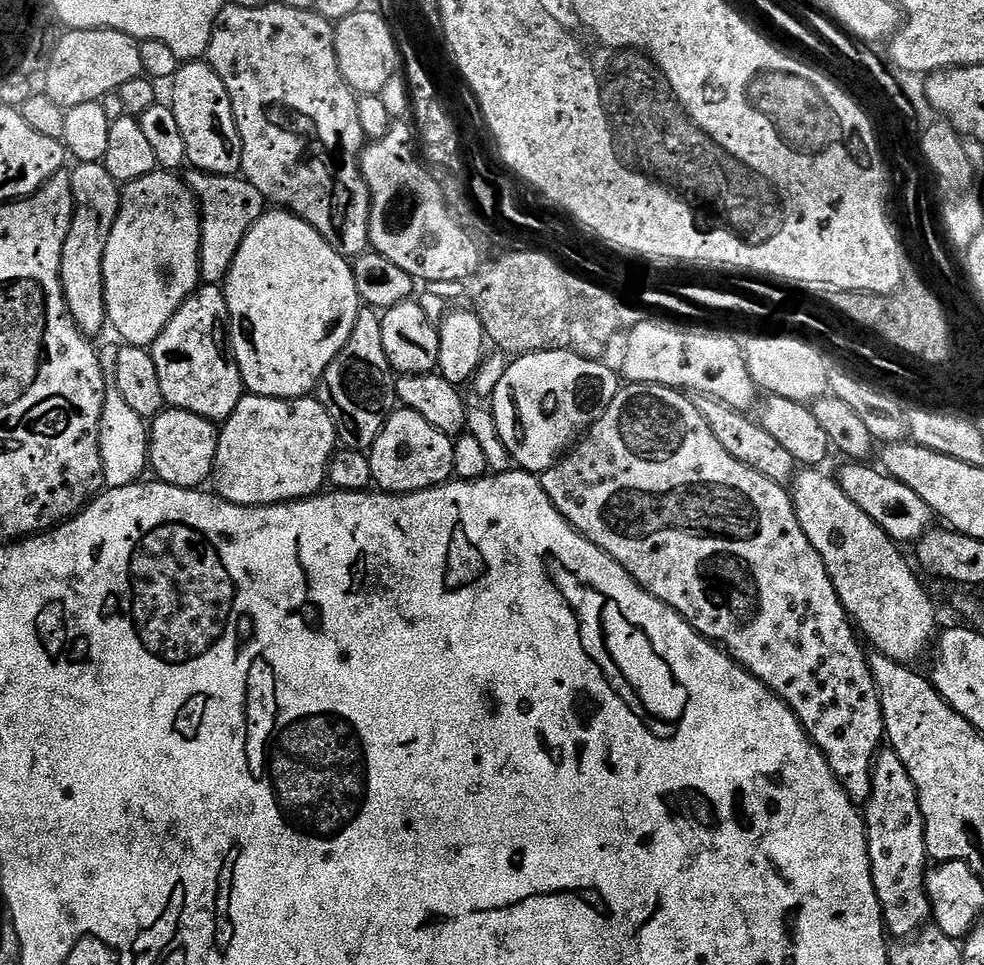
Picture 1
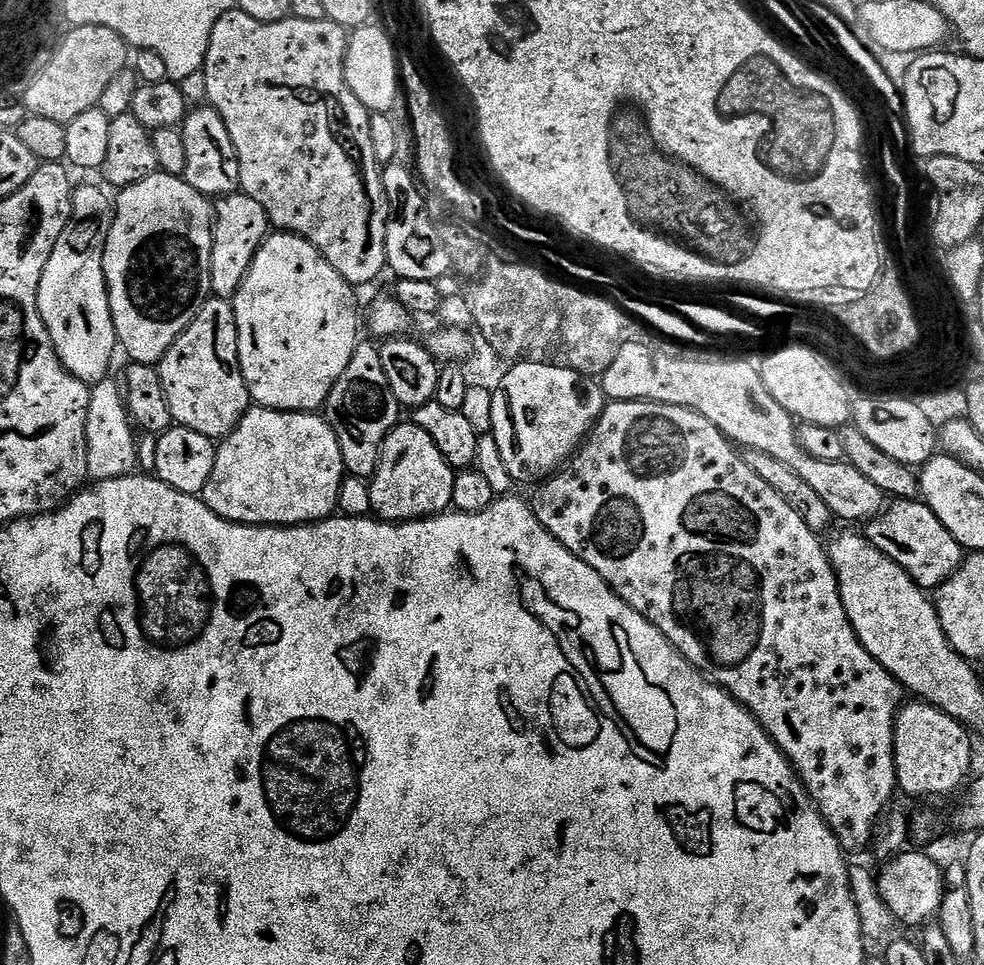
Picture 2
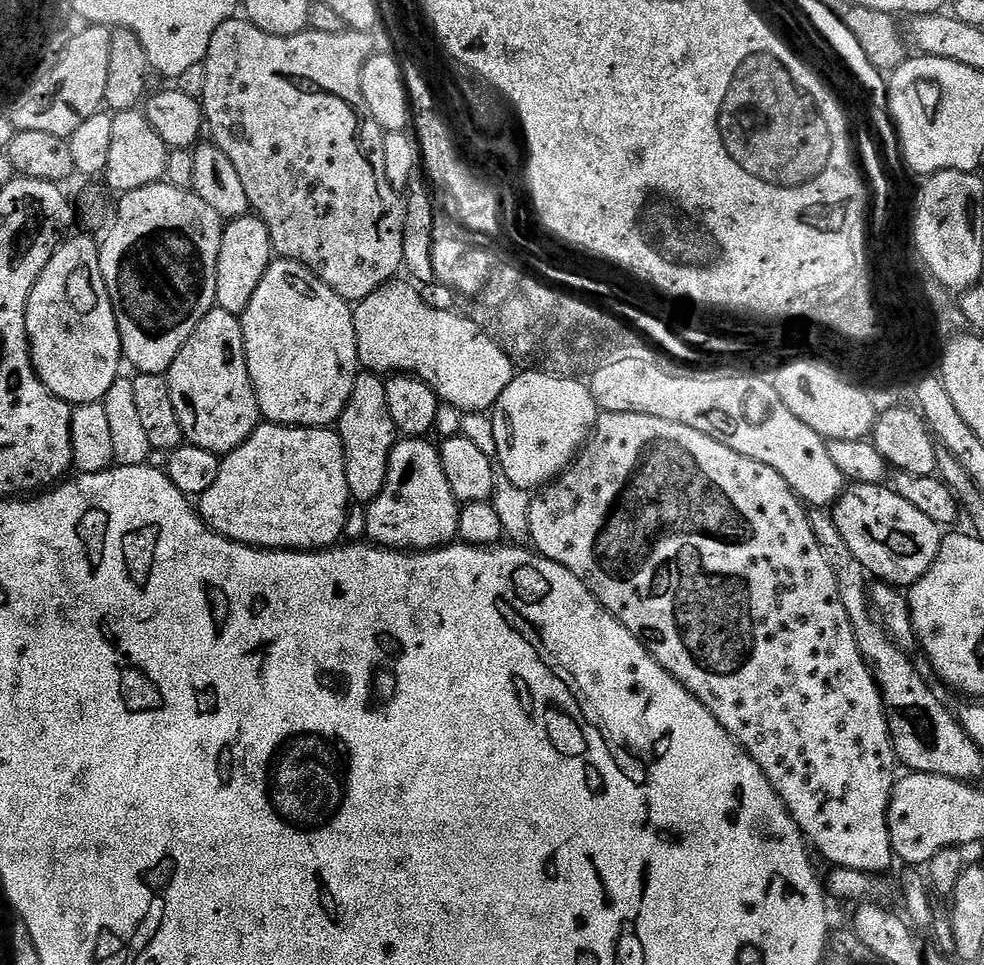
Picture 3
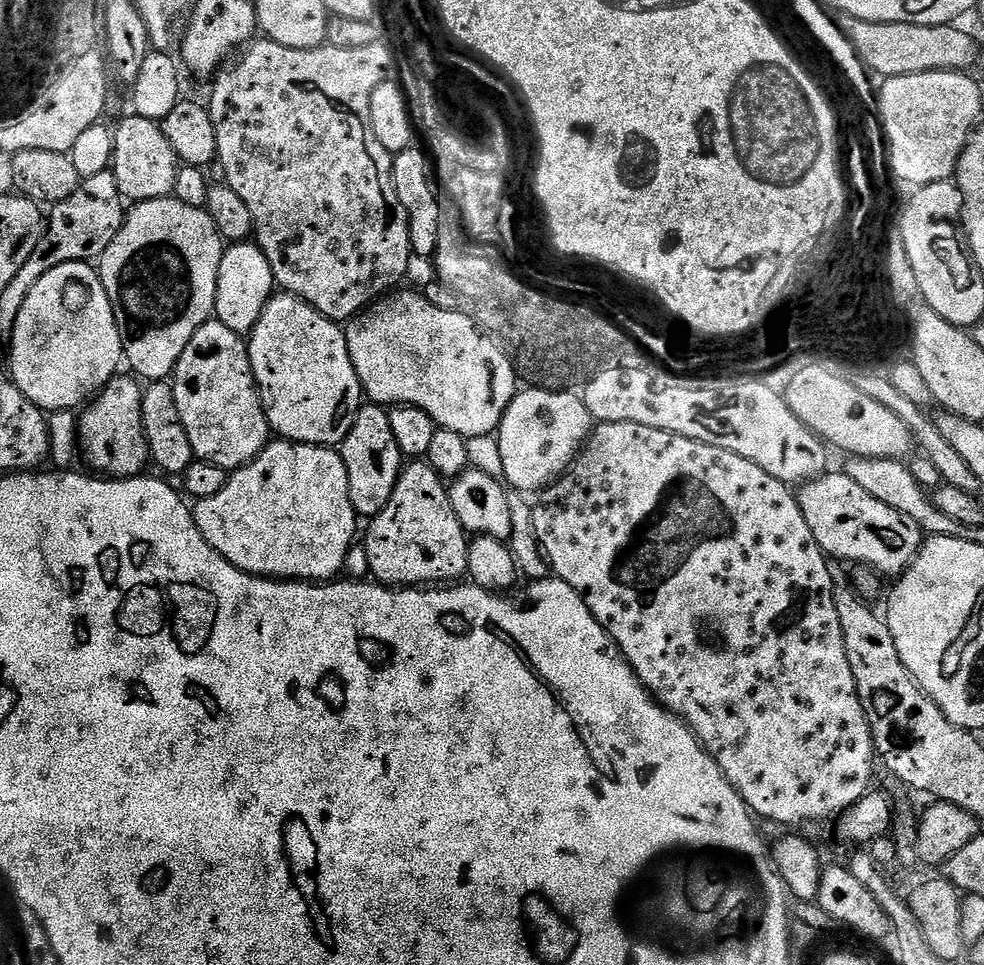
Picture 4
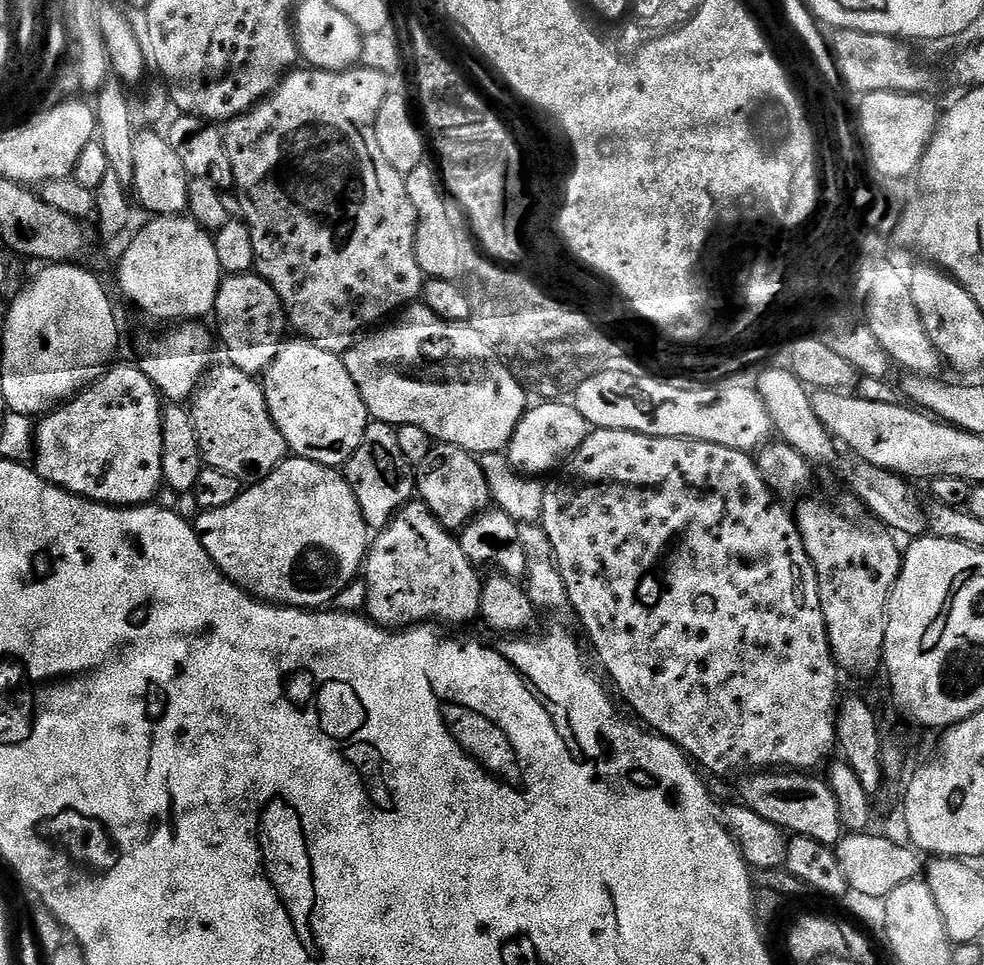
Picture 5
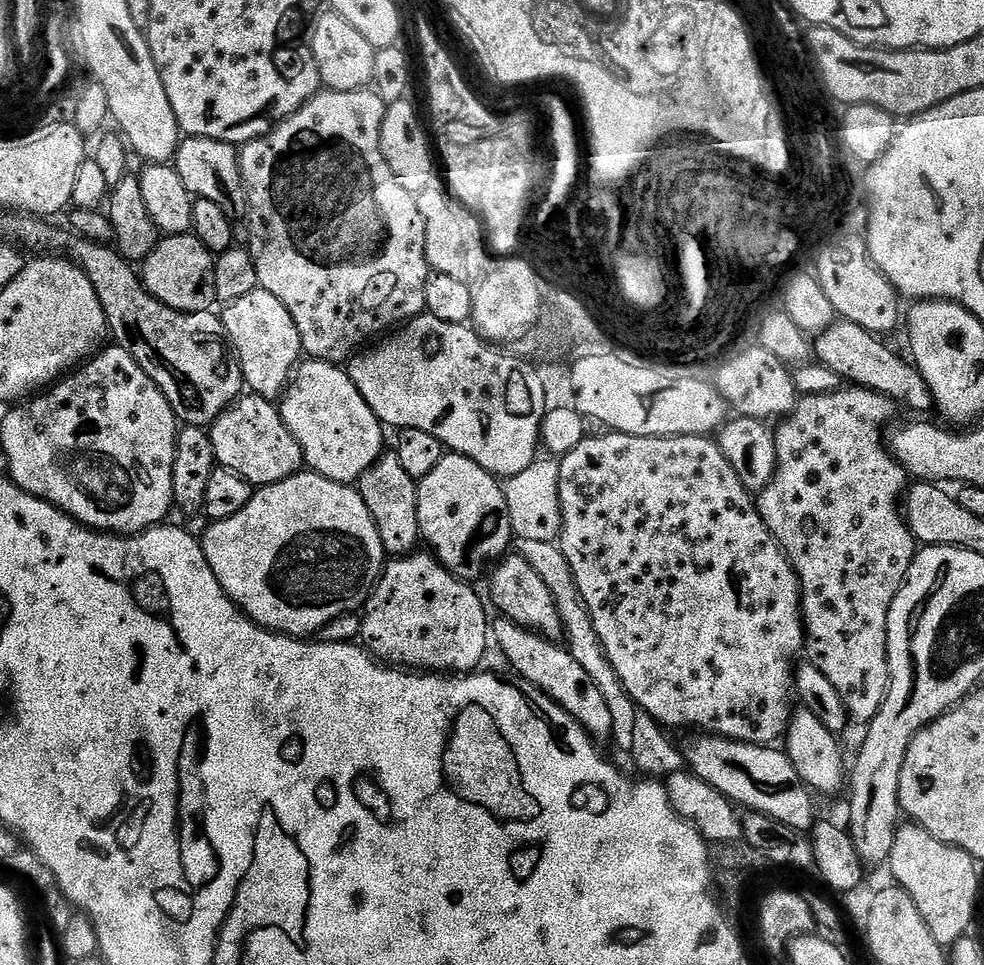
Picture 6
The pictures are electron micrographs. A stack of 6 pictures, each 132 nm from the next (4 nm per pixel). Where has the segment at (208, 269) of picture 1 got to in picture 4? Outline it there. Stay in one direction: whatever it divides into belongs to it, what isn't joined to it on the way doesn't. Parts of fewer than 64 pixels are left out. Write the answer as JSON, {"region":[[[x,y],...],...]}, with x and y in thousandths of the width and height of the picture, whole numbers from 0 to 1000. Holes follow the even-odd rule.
{"region":[[[240,251],[229,256],[226,276],[222,276],[218,331],[234,338],[234,342],[254,346],[262,330],[266,330],[266,321],[271,317],[272,310],[278,306],[280,297],[282,293],[274,280],[274,272],[270,272],[270,263],[266,263],[261,253]]]}

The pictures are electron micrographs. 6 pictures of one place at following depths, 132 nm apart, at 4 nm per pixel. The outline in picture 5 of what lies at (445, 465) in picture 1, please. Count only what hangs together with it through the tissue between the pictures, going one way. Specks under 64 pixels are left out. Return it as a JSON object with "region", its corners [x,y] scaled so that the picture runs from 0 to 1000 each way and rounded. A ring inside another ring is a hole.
{"region":[[[420,517],[402,532],[391,547],[385,548],[375,563],[368,590],[369,600],[374,602],[372,637],[378,646],[393,653],[410,653],[432,645],[443,645],[439,642],[448,642],[451,647],[476,647],[488,636],[490,597],[484,593],[487,593],[485,585],[472,573],[466,559],[444,541],[430,518]]]}

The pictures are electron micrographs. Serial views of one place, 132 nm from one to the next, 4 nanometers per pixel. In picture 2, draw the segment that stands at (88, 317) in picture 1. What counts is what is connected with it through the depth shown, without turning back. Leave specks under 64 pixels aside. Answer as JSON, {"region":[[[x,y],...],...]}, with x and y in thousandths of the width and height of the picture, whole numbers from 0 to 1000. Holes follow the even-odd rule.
{"region":[[[99,191],[74,194],[73,221],[69,233],[67,238],[63,238],[63,247],[55,251],[51,272],[47,272],[47,280],[43,280],[43,292],[39,296],[39,321],[43,325],[43,334],[47,334],[51,354],[55,354],[55,363],[63,379],[68,385],[75,388],[75,392],[90,400],[103,398],[105,394],[111,393],[114,368],[120,365],[116,330],[110,312],[110,293],[106,287],[106,260],[114,233],[116,211],[112,203],[110,207],[109,201],[105,199],[107,196]]]}

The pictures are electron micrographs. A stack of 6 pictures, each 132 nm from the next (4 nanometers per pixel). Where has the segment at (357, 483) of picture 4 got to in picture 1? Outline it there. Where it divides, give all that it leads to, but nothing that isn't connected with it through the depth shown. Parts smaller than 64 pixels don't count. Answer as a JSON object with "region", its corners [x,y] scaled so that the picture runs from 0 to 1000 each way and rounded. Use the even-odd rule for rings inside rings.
{"region":[[[373,317],[367,318],[362,331],[362,337],[352,354],[352,359],[348,359],[343,371],[339,371],[339,375],[335,375],[335,379],[331,379],[323,399],[325,419],[331,425],[331,429],[335,429],[335,433],[341,442],[342,457],[350,464],[369,469],[373,469],[378,465],[384,450],[388,446],[390,436],[403,422],[402,396],[403,391],[400,389],[396,375],[392,371],[392,363],[388,360],[386,327]]]}

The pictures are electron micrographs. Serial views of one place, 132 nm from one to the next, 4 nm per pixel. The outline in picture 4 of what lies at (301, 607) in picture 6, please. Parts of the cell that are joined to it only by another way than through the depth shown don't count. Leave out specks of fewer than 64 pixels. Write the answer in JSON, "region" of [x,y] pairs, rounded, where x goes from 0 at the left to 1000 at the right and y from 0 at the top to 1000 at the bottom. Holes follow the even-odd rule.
{"region":[[[288,454],[277,455],[266,465],[259,477],[255,477],[247,485],[239,486],[233,492],[230,504],[226,508],[222,508],[222,512],[217,512],[208,518],[198,519],[195,526],[195,536],[205,553],[205,558],[209,558],[212,566],[217,570],[222,570],[222,574],[226,574],[226,578],[230,578],[230,582],[242,587],[242,591],[252,593],[256,597],[271,597],[277,601],[336,603],[349,594],[352,574],[356,570],[356,566],[363,563],[364,560],[364,551],[362,555],[364,536],[360,524],[356,520],[356,499],[352,491],[350,476],[346,474],[345,467],[340,463],[328,464],[326,460],[300,460],[298,456]]]}

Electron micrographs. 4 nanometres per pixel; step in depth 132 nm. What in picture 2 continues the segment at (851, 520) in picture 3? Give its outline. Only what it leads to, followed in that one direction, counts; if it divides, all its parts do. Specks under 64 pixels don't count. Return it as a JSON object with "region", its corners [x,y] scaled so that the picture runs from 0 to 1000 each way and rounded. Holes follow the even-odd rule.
{"region":[[[912,517],[910,520],[903,521],[894,536],[881,540],[880,547],[882,547],[880,548],[882,561],[892,570],[896,570],[896,574],[900,574],[900,578],[909,578],[909,582],[913,582],[913,587],[917,587],[917,591],[921,591],[921,595],[925,595],[927,602],[934,609],[940,611],[953,611],[976,590],[976,585],[982,579],[981,569],[977,568],[975,562],[970,558],[970,553],[965,553],[965,549],[961,549],[961,545],[957,545],[957,541],[949,533],[949,528],[945,528],[942,522],[934,517]]]}

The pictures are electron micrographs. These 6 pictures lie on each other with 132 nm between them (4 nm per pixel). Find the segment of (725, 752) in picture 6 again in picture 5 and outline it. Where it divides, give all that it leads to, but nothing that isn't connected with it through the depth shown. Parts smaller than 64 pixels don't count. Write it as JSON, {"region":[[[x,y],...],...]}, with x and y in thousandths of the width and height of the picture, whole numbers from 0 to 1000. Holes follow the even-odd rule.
{"region":[[[780,798],[775,802],[764,802],[752,812],[752,825],[755,836],[764,837],[778,852],[791,856],[798,863],[806,867],[817,867],[826,869],[827,873],[835,874],[842,877],[849,877],[856,869],[856,857],[853,848],[853,835],[850,831],[849,823],[840,811],[828,812],[827,809],[821,808],[817,802],[790,802],[788,799]]]}

